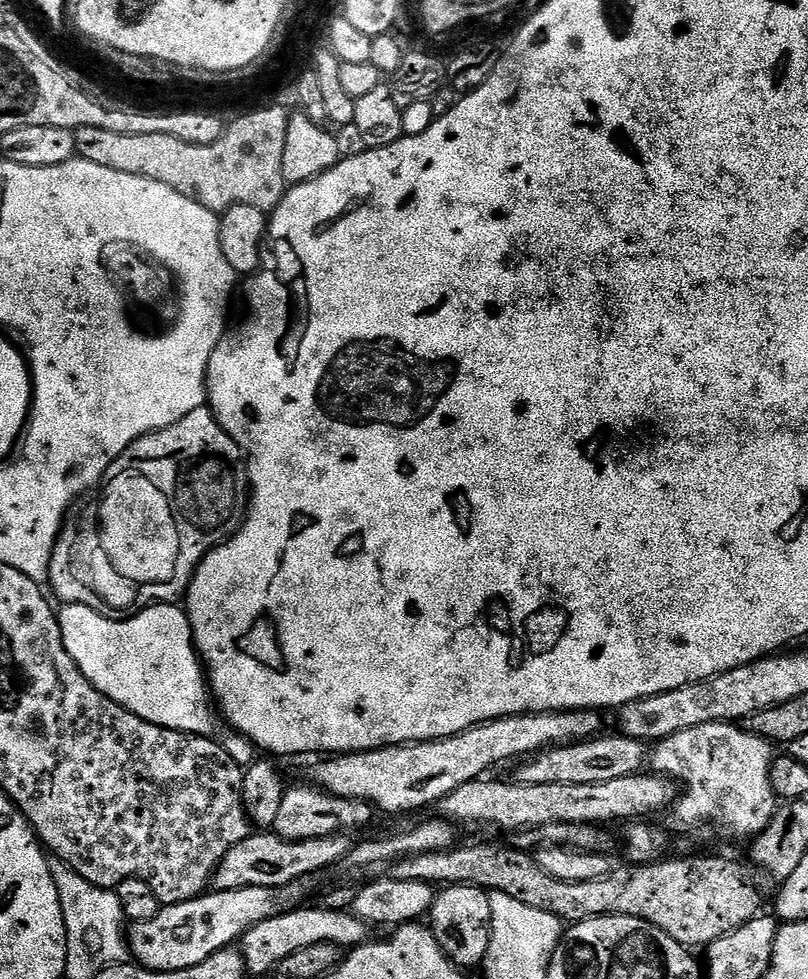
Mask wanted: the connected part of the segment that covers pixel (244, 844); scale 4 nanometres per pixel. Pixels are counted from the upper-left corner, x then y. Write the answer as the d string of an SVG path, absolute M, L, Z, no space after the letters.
M272 830L257 831L248 835L242 842L238 842L238 846L231 848L226 858L222 858L222 862L216 867L215 891L242 890L250 886L281 888L290 886L290 882L298 882L307 876L315 877L316 872L324 872L347 857L354 845L353 841L348 839L347 835L341 834L326 838L287 840L277 836Z

